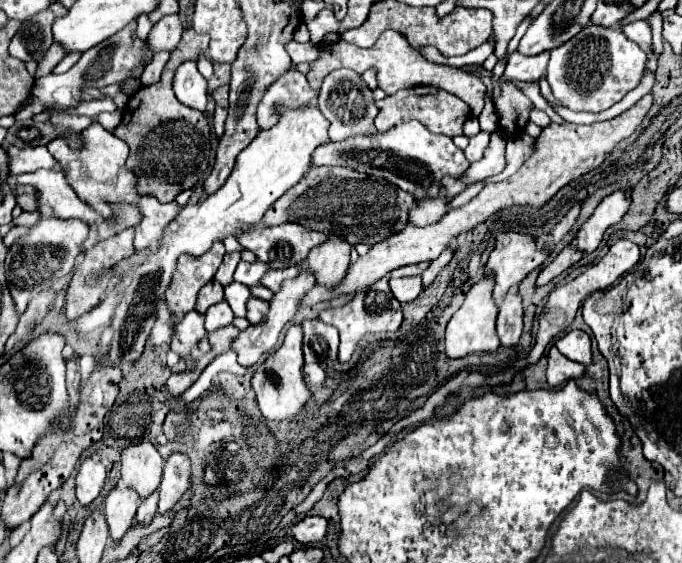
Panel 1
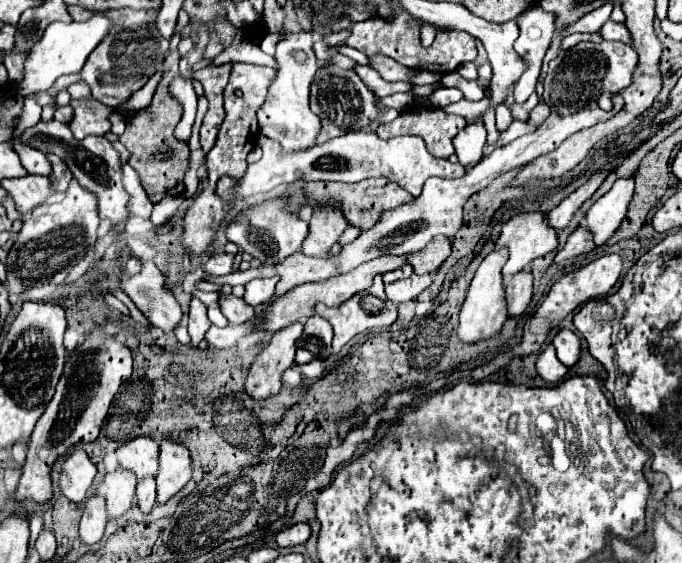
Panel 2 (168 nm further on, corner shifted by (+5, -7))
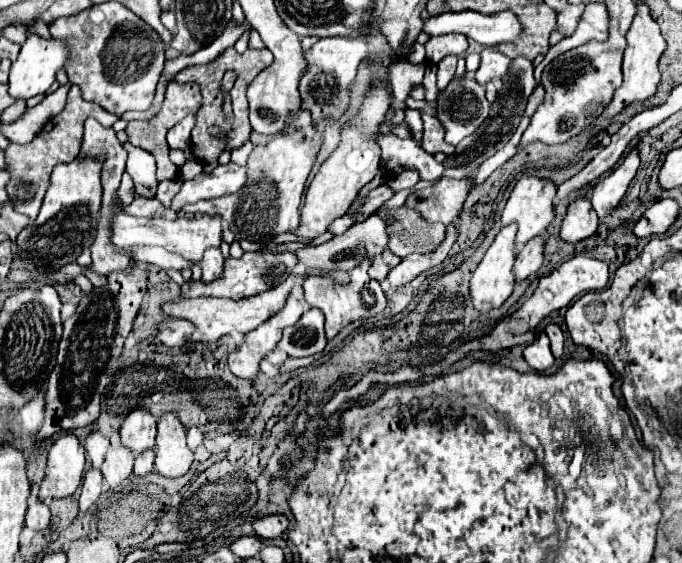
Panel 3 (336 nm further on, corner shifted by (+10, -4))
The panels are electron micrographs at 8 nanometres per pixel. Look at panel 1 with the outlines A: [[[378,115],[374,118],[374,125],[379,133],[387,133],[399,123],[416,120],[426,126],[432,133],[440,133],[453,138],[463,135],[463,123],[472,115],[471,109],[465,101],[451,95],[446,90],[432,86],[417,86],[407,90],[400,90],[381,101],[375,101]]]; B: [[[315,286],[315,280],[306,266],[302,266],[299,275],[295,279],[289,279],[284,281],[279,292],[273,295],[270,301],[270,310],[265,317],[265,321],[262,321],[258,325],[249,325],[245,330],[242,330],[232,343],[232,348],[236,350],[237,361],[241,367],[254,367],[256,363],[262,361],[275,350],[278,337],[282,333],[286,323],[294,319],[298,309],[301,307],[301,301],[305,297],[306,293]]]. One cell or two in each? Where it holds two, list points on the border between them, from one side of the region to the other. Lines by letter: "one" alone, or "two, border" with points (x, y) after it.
A: one
B: one

